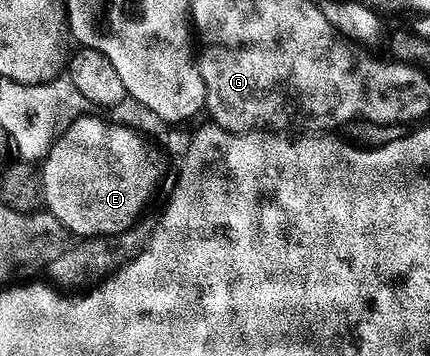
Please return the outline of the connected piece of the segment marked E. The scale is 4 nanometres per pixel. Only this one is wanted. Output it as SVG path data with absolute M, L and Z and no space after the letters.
M83 123L78 127L71 127L67 136L61 136L52 142L38 166L39 196L42 198L43 208L67 229L69 234L76 236L77 233L77 238L80 239L112 237L115 229L123 229L128 225L136 213L139 213L144 201L147 201L147 194L155 188L158 176L157 160L149 150L148 142L140 141L135 130L115 123Z

